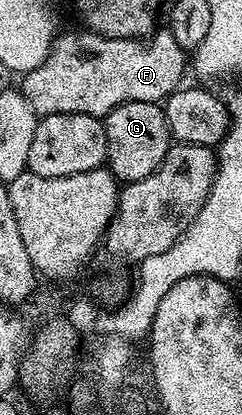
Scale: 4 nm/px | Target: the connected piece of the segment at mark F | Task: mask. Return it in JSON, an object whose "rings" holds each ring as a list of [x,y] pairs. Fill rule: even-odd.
{"rings":[[[91,30],[83,31],[61,31],[52,44],[52,52],[46,62],[34,70],[23,73],[22,91],[30,106],[36,111],[37,117],[43,118],[50,114],[90,114],[103,118],[110,114],[110,110],[126,102],[160,104],[181,87],[183,80],[180,79],[184,76],[184,64],[186,68],[186,53],[182,46],[178,46],[172,32],[153,31],[145,42],[143,39],[110,38],[99,36]]]}

